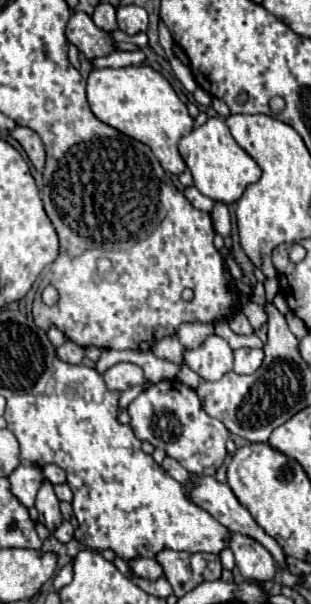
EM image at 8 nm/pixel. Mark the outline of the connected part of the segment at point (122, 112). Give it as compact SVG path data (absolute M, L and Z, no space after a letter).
M149 65L93 69L87 77L87 101L99 121L149 145L167 173L179 175L185 171L177 143L193 129L193 119L189 117L187 107L181 103L169 81L159 71Z

